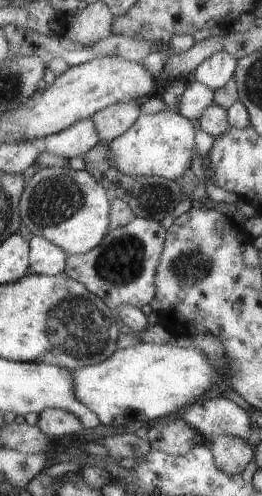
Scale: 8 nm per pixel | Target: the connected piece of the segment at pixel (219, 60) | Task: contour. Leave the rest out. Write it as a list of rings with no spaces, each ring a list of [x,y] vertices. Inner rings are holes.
[[[214,52],[203,59],[193,71],[197,82],[205,84],[213,91],[220,89],[229,78],[233,77],[236,70],[237,59],[226,52]]]

